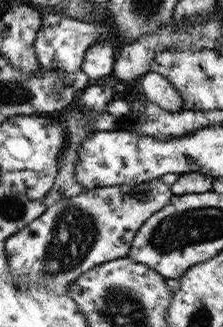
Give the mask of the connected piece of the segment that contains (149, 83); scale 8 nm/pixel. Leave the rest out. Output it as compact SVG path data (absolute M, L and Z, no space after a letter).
M151 70L137 80L137 93L147 100L158 104L168 111L179 111L184 108L181 94L175 90L175 85L166 76Z

